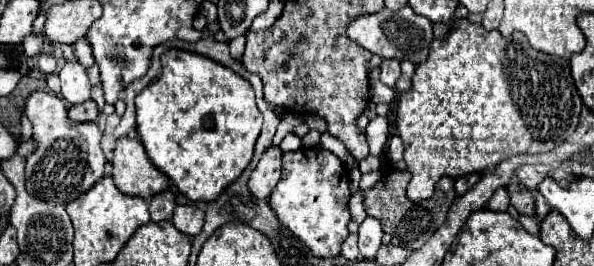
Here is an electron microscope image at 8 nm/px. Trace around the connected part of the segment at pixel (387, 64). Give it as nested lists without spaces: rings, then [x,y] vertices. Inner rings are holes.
[[[395,59],[383,61],[383,65],[381,65],[381,83],[385,83],[387,87],[395,87],[399,75],[401,75],[399,61],[395,61]]]

